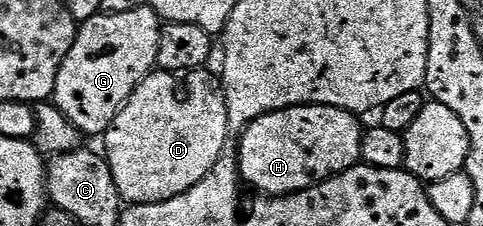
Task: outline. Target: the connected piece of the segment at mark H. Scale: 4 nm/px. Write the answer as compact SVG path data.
M291 106L264 114L238 138L240 176L264 196L296 194L341 174L361 161L361 119L333 106Z

